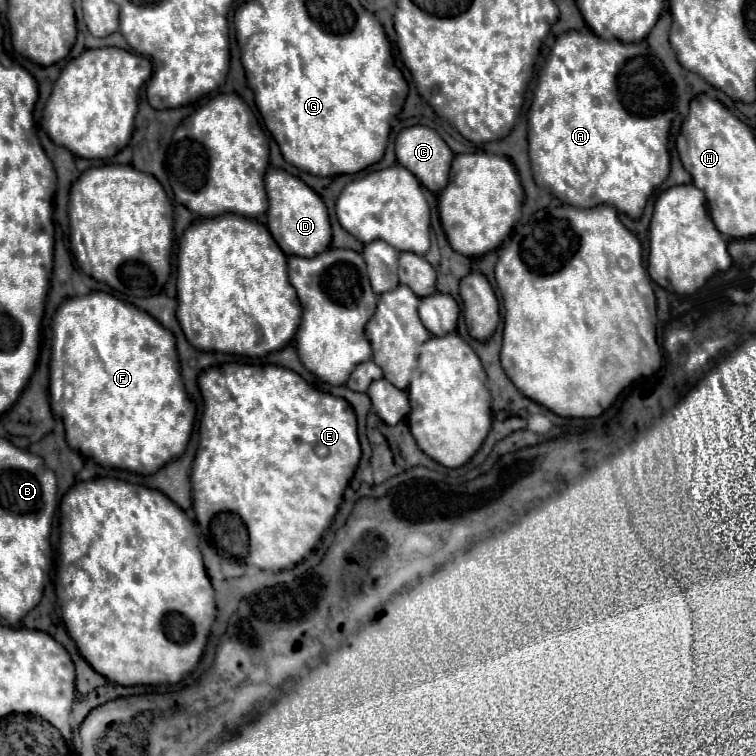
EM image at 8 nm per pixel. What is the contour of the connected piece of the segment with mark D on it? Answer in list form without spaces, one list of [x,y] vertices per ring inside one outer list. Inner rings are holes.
[[[270,169],[264,179],[264,187],[268,193],[268,229],[272,219],[272,237],[280,245],[280,249],[286,255],[300,255],[300,257],[314,257],[316,253],[322,253],[330,247],[332,229],[330,219],[324,201],[318,197],[314,189],[310,189],[306,183],[302,183],[298,177],[282,171],[282,169]]]

